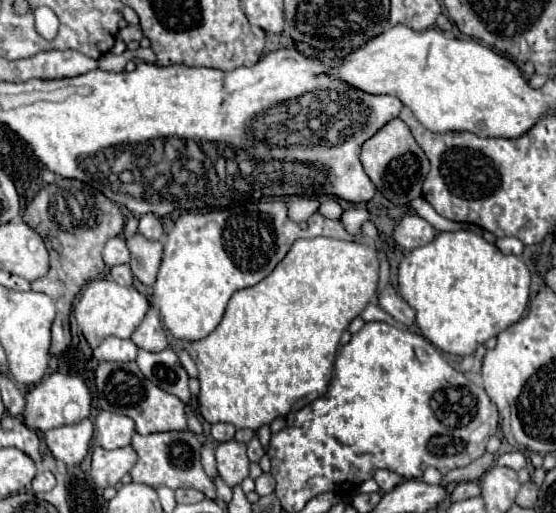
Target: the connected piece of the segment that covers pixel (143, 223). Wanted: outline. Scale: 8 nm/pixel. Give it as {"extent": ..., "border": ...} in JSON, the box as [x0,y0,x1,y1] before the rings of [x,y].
{"extent":[139,214,163,240],"border":[[[143,214],[139,218],[139,234],[147,240],[163,240],[163,226],[155,214]]]}

